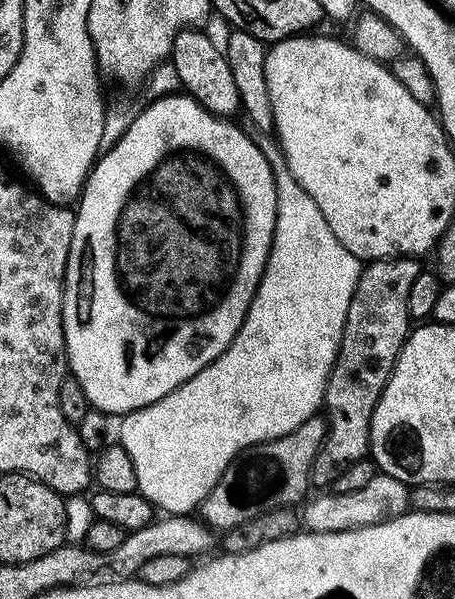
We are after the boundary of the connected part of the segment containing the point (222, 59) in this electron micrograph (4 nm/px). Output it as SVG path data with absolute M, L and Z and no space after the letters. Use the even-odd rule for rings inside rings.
M184 27L173 39L169 65L175 68L175 77L184 85L186 96L204 105L210 113L218 117L234 118L240 112L239 92L229 71L226 52L215 46L215 41L199 27Z

